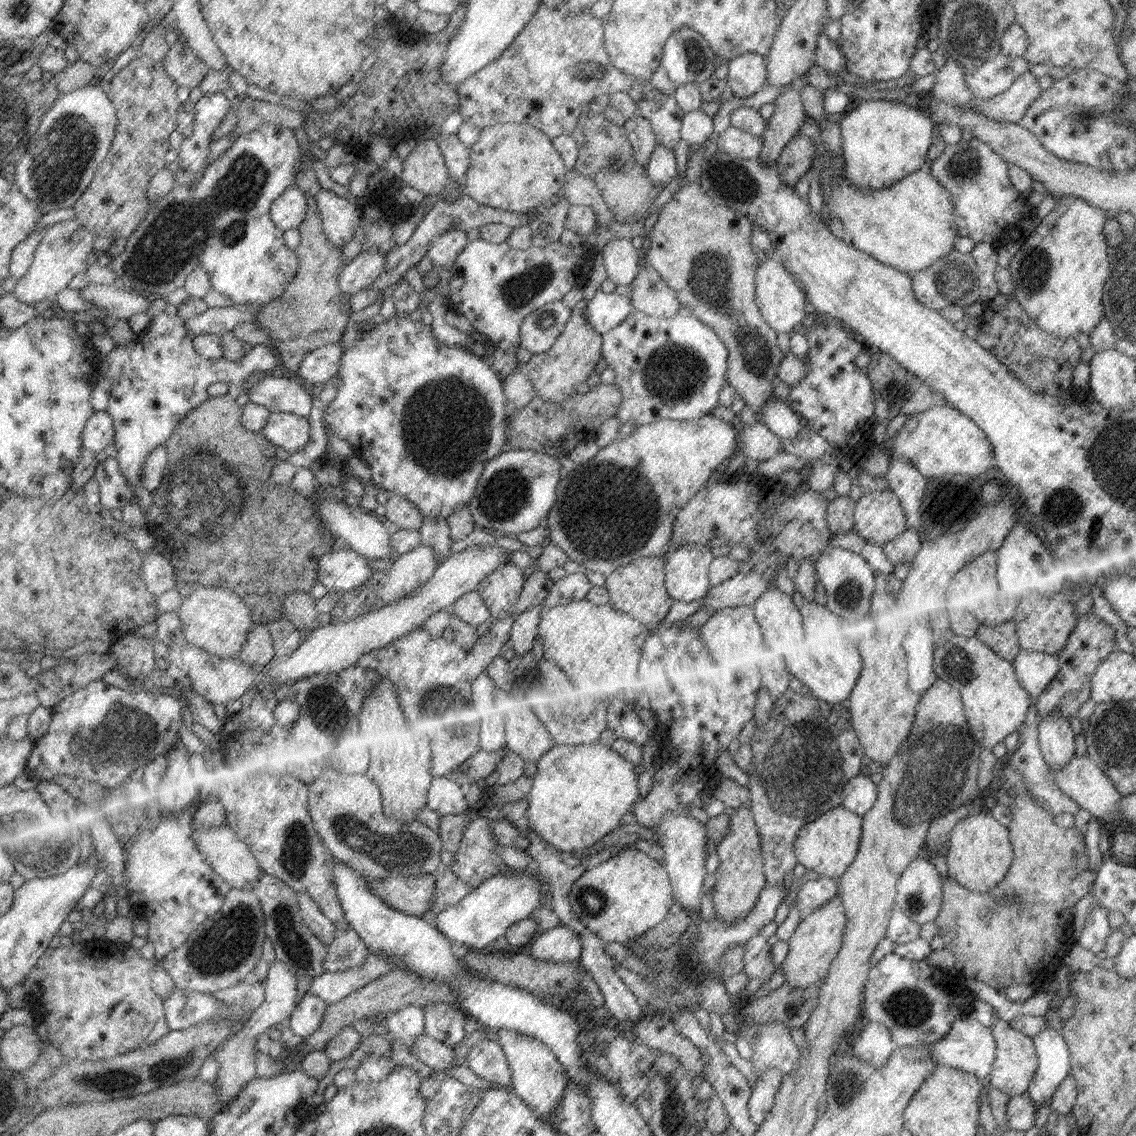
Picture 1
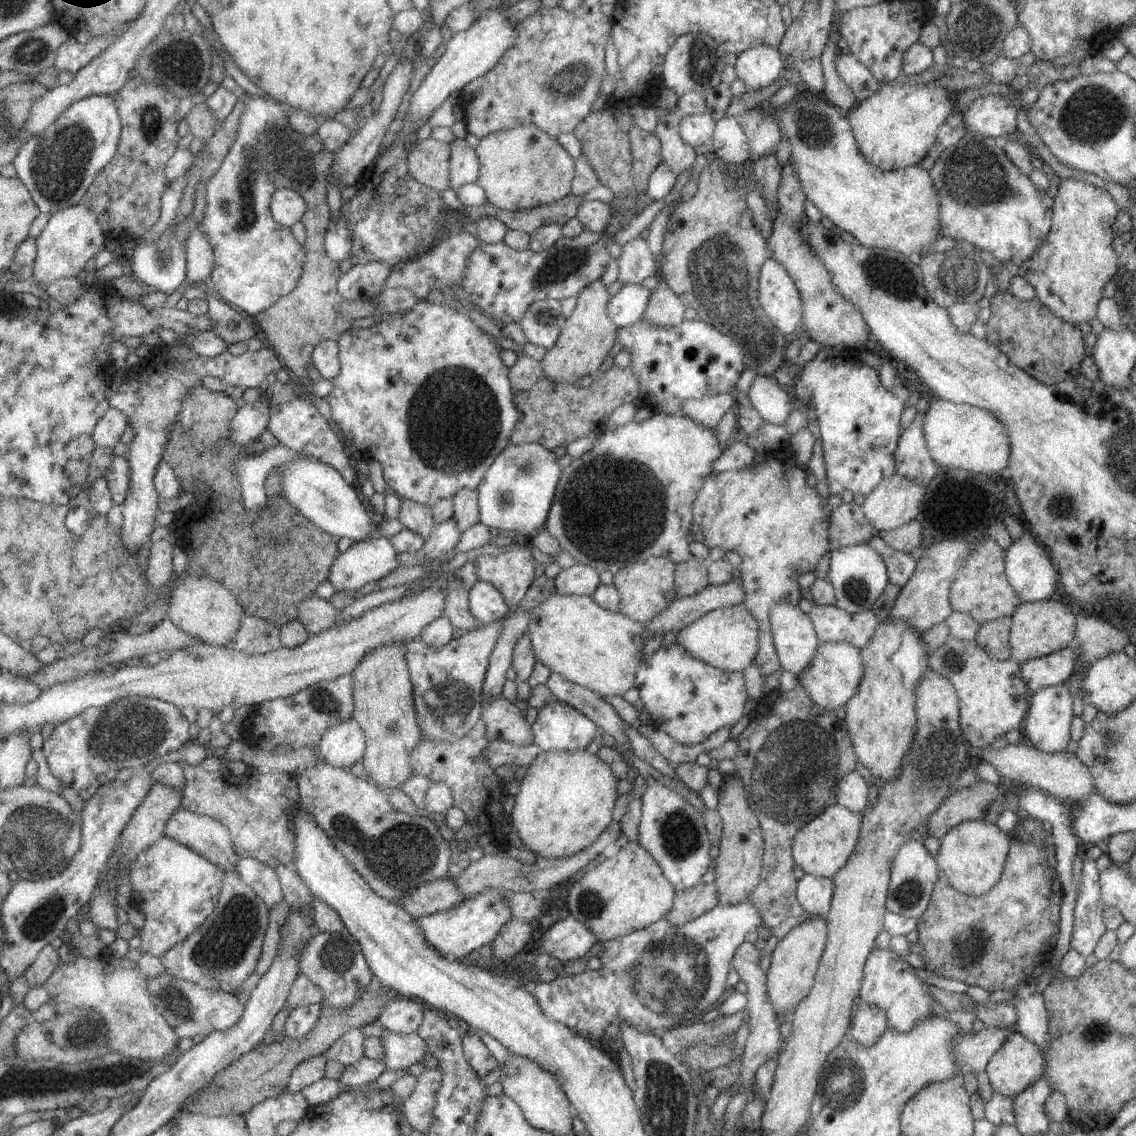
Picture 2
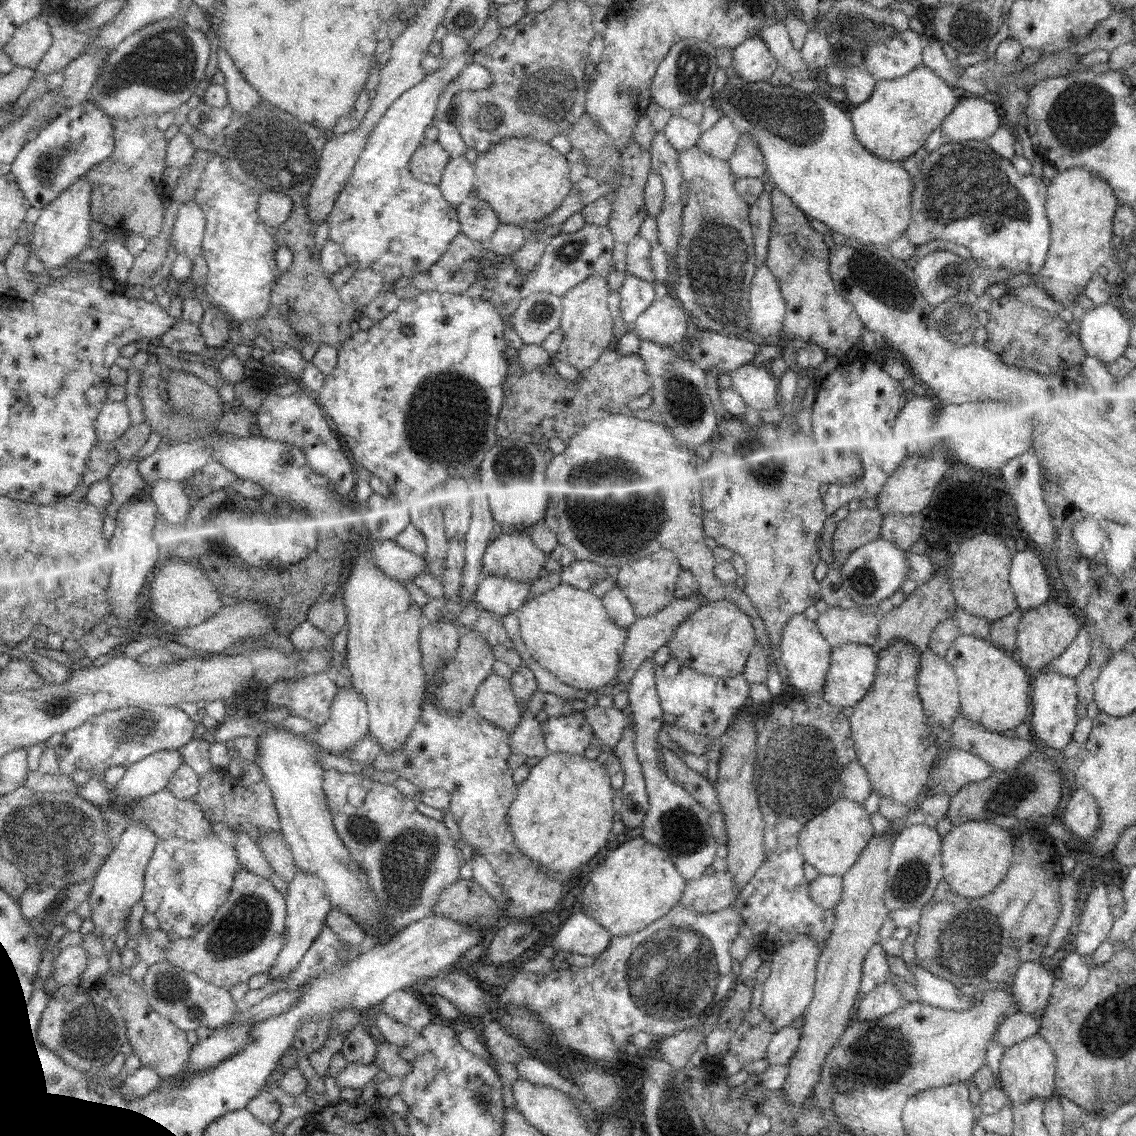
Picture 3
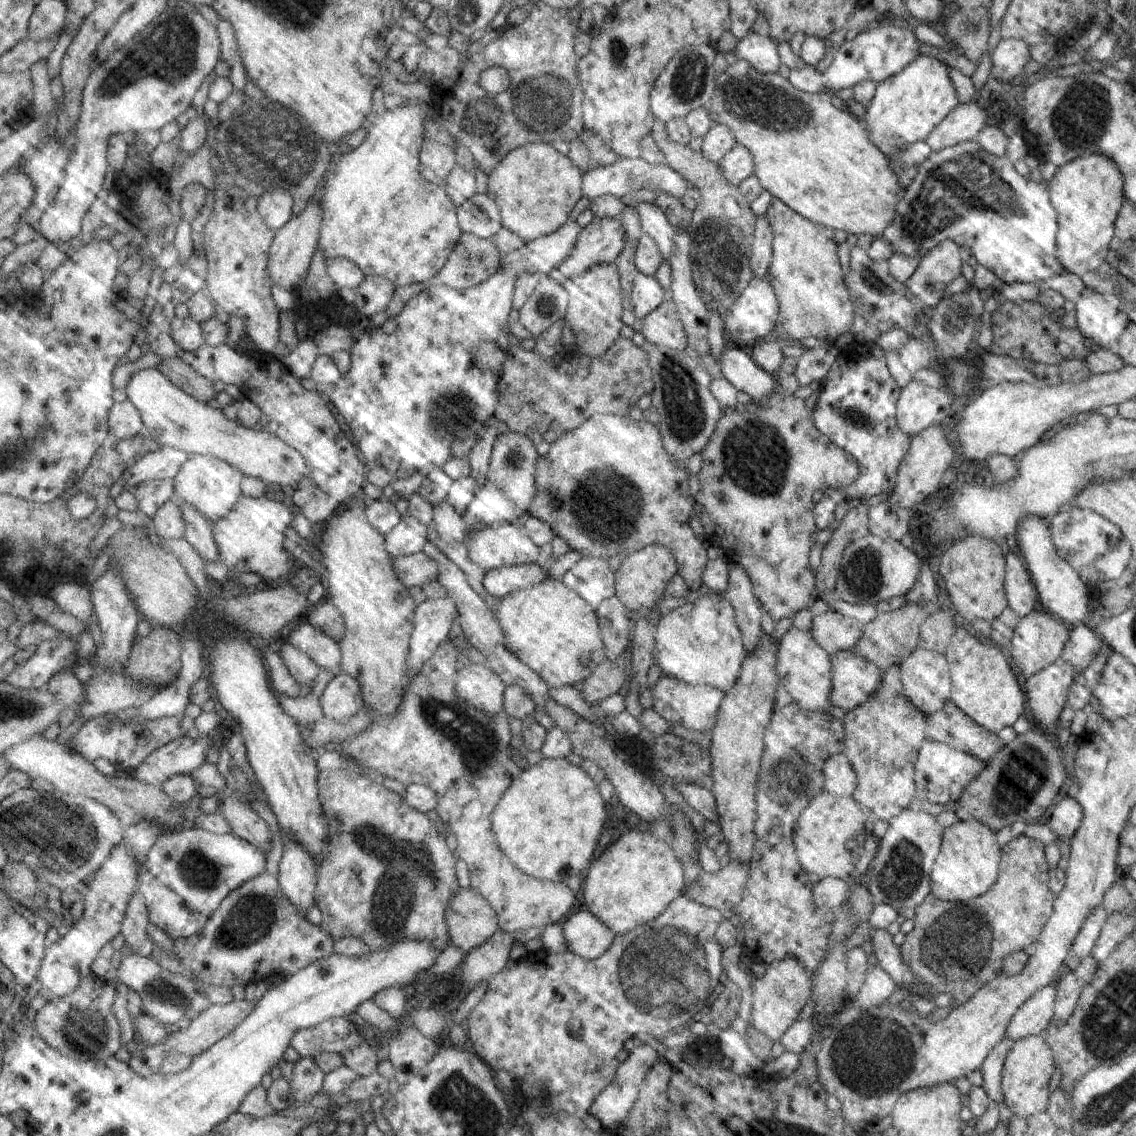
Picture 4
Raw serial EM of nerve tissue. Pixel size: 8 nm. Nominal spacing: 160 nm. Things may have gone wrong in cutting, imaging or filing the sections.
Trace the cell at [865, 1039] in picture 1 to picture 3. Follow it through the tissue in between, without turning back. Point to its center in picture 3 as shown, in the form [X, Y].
[884, 999]

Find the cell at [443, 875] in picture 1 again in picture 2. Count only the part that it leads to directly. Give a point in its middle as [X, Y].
[500, 872]

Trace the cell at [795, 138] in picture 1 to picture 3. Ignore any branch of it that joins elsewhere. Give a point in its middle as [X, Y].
[797, 257]

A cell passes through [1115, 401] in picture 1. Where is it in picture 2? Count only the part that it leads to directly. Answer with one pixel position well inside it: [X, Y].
[1116, 352]

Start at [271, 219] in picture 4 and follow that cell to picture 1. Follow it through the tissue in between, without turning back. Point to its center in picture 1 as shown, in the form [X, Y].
[291, 209]

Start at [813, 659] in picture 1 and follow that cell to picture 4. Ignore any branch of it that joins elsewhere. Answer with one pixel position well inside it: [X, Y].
[854, 678]

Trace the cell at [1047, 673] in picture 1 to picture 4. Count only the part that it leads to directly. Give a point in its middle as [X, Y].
[1082, 645]

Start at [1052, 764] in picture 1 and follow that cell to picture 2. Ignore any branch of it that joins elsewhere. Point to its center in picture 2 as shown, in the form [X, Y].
[1048, 724]

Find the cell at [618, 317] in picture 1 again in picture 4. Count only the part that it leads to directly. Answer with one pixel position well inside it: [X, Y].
[646, 294]

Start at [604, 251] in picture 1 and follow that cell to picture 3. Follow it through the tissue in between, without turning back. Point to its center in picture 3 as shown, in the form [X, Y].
[637, 254]

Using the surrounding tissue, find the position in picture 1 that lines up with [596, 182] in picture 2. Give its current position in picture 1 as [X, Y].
[590, 183]

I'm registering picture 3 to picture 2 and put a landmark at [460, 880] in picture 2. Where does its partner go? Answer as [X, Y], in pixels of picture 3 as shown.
[465, 879]

